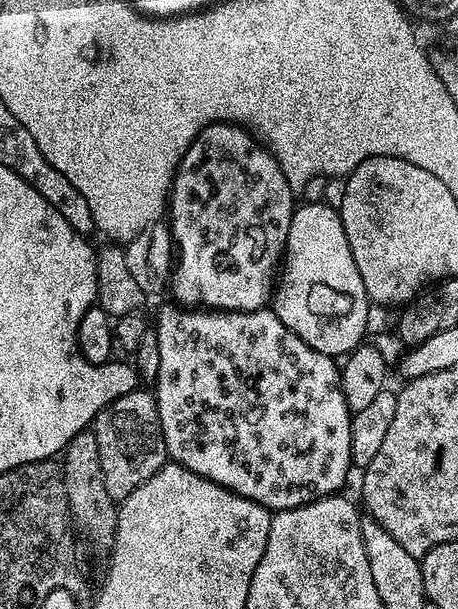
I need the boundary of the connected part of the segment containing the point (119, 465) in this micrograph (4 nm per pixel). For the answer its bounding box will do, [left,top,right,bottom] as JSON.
[93,388,168,499]

